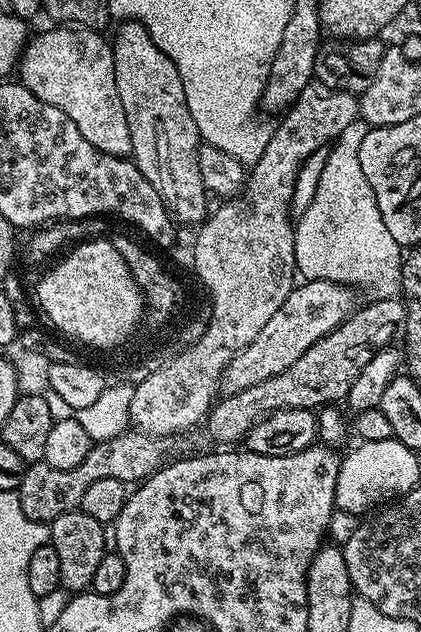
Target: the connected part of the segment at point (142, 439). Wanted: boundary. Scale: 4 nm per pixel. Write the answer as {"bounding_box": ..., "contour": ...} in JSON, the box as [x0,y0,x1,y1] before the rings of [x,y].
{"bounding_box":[18,430,165,522],"contour":[[[125,430],[109,440],[95,441],[90,454],[86,454],[86,458],[82,458],[74,470],[54,470],[54,466],[43,462],[29,463],[18,489],[22,510],[26,518],[51,522],[58,518],[58,514],[77,511],[82,502],[82,494],[86,494],[86,489],[98,482],[98,478],[118,478],[125,486],[131,485],[131,480],[143,482],[165,463],[164,444],[163,439],[147,432]]]}

